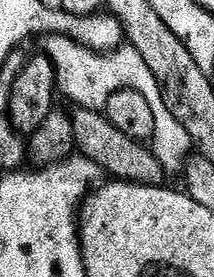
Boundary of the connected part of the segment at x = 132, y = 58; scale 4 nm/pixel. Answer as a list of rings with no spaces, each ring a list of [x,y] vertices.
[[[57,33],[47,34],[41,43],[41,50],[56,69],[58,91],[66,94],[75,103],[75,108],[105,109],[112,93],[135,91],[144,97],[144,101],[148,101],[148,109],[152,109],[155,140],[174,139],[180,135],[182,126],[172,108],[166,103],[161,83],[152,73],[152,69],[144,65],[144,57],[140,57],[135,47],[123,45],[116,51],[94,51],[91,47],[80,45],[69,35]]]

